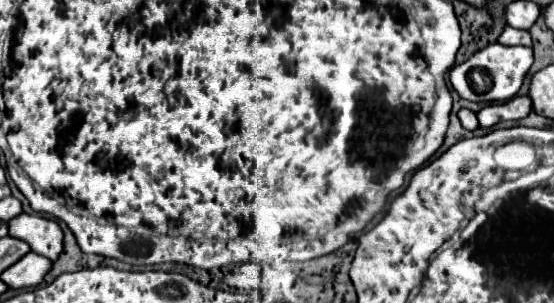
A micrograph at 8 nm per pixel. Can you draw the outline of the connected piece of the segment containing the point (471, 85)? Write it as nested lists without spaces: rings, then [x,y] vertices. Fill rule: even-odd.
[[[492,43],[480,49],[478,53],[474,53],[468,61],[454,65],[450,71],[450,83],[462,99],[482,101],[482,103],[500,103],[500,101],[512,99],[518,93],[530,67],[532,67],[530,47],[522,47],[522,45],[504,47],[502,43]]]

